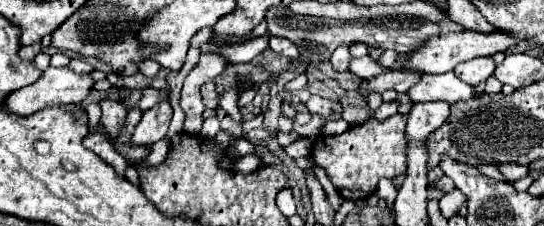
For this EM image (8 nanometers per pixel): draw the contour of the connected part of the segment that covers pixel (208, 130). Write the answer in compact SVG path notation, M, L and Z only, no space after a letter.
M211 117L203 121L200 135L213 139L220 131L220 122L216 117Z

